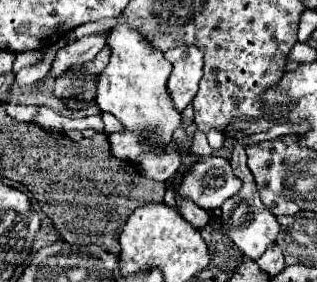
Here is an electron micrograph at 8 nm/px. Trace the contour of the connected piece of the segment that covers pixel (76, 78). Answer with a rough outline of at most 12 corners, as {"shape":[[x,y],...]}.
{"shape":[[110,48],[80,70],[66,70],[50,82],[56,98],[92,102],[96,80],[108,64]]}

